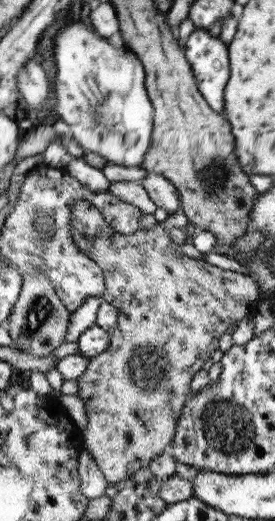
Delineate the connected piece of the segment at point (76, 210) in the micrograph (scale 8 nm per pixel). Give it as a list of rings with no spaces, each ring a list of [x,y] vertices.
[[[77,199],[77,201],[71,201],[69,206],[71,206],[71,215],[69,215],[71,240],[73,240],[75,247],[79,248],[79,251],[83,252],[101,268],[103,283],[105,284],[105,292],[101,296],[102,300],[116,310],[115,326],[108,332],[108,346],[102,353],[89,358],[85,372],[74,379],[77,381],[77,387],[79,387],[76,396],[83,402],[85,417],[87,418],[87,425],[80,432],[82,448],[91,455],[91,459],[95,461],[95,465],[103,473],[109,485],[118,486],[123,481],[130,479],[137,469],[148,467],[151,459],[159,455],[171,443],[179,415],[181,415],[181,408],[191,395],[190,383],[192,378],[201,370],[201,366],[210,357],[210,354],[218,349],[217,341],[219,341],[221,335],[225,332],[229,333],[234,325],[250,314],[251,309],[257,305],[258,285],[249,276],[242,273],[223,270],[205,262],[205,260],[181,255],[177,251],[177,244],[169,238],[168,232],[163,229],[162,224],[159,222],[153,224],[151,228],[137,229],[137,231],[130,234],[120,234],[113,231],[111,225],[104,221],[99,211],[89,201]]]

